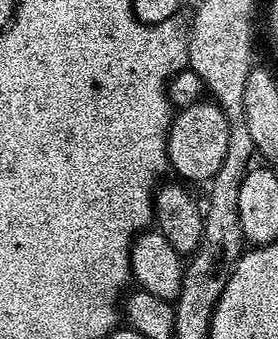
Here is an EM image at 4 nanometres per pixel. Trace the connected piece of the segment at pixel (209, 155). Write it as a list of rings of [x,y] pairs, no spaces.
[[[201,99],[195,105],[178,110],[171,118],[171,130],[167,132],[167,159],[170,168],[176,169],[187,181],[210,182],[225,160],[228,142],[229,125],[225,115],[218,105]]]

